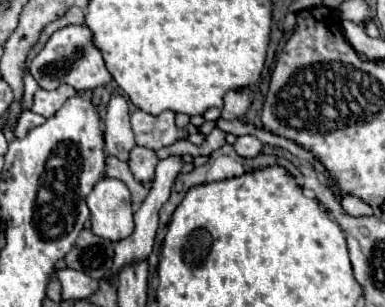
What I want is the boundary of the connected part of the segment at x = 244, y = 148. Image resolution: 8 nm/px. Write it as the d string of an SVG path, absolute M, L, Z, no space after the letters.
M255 135L237 137L237 141L235 141L233 147L235 147L237 155L243 157L243 159L253 159L253 157L257 157L263 151L263 143Z

